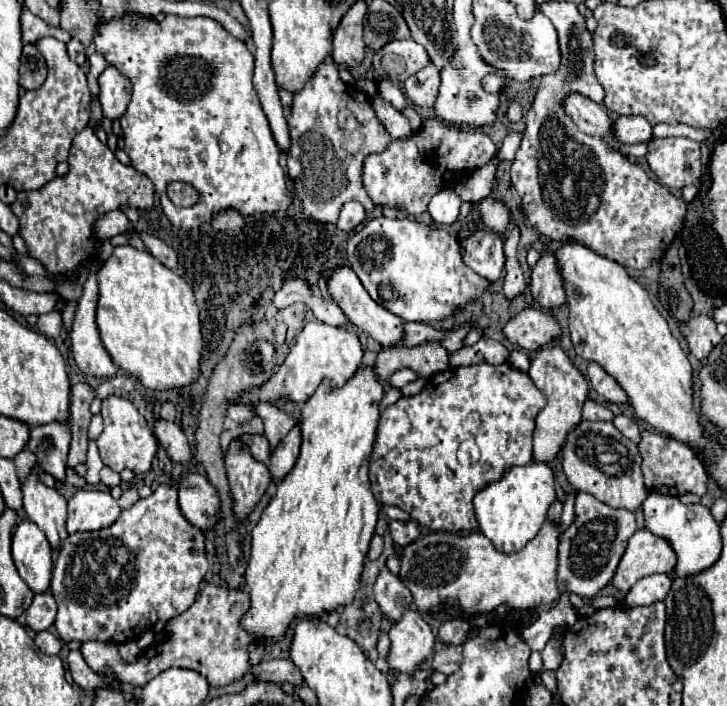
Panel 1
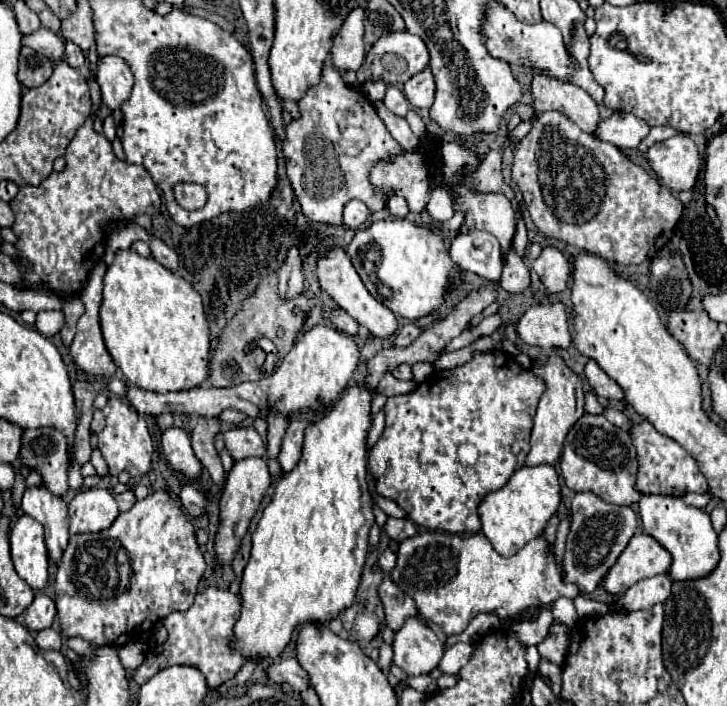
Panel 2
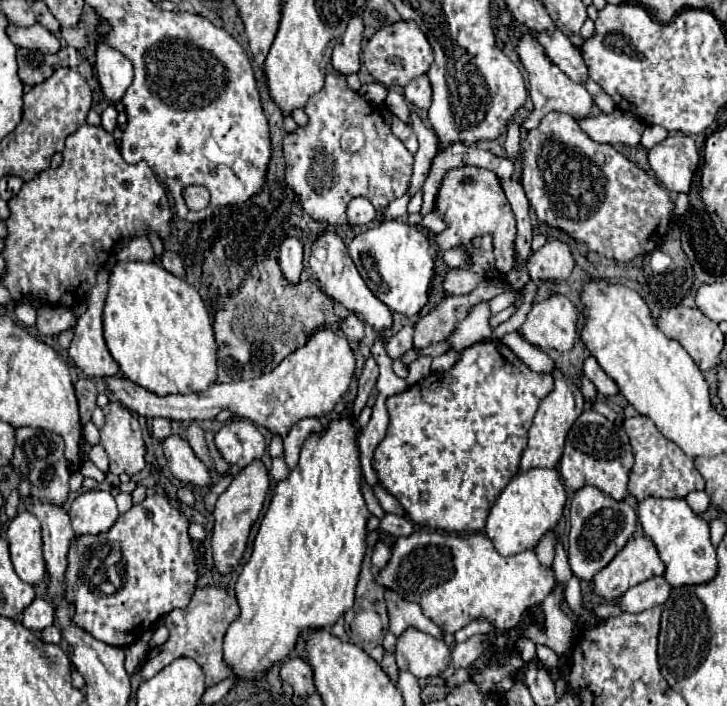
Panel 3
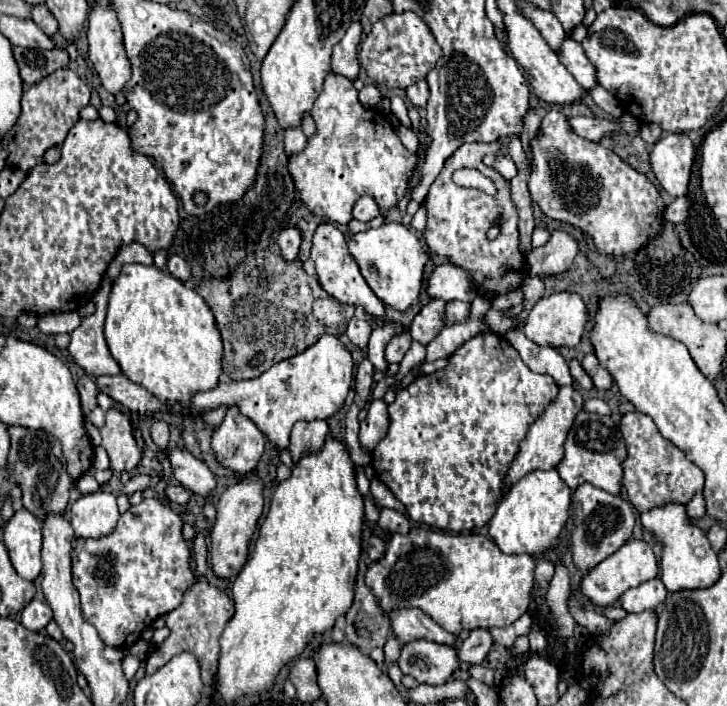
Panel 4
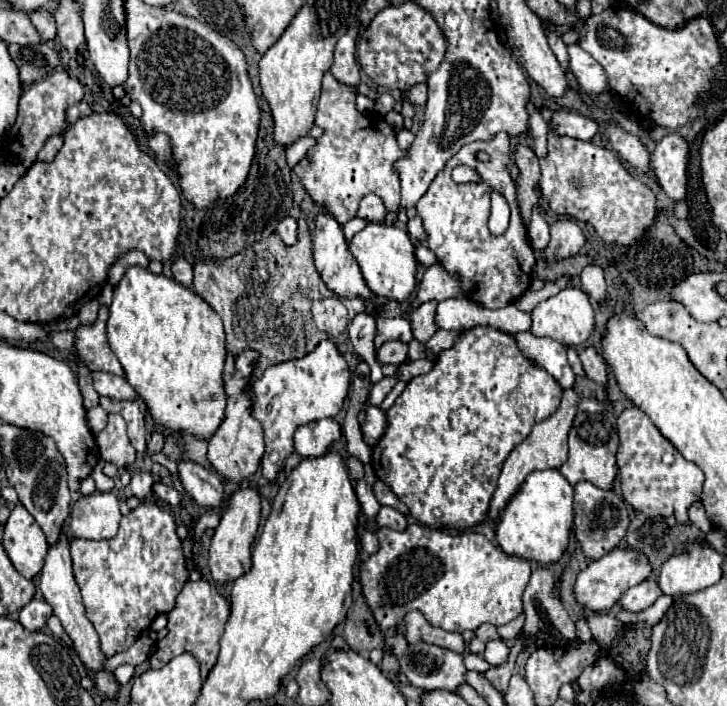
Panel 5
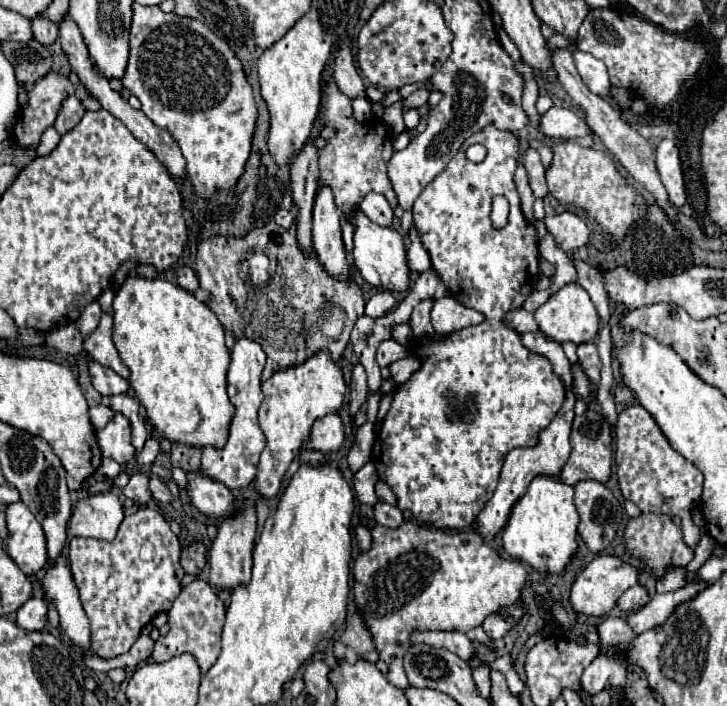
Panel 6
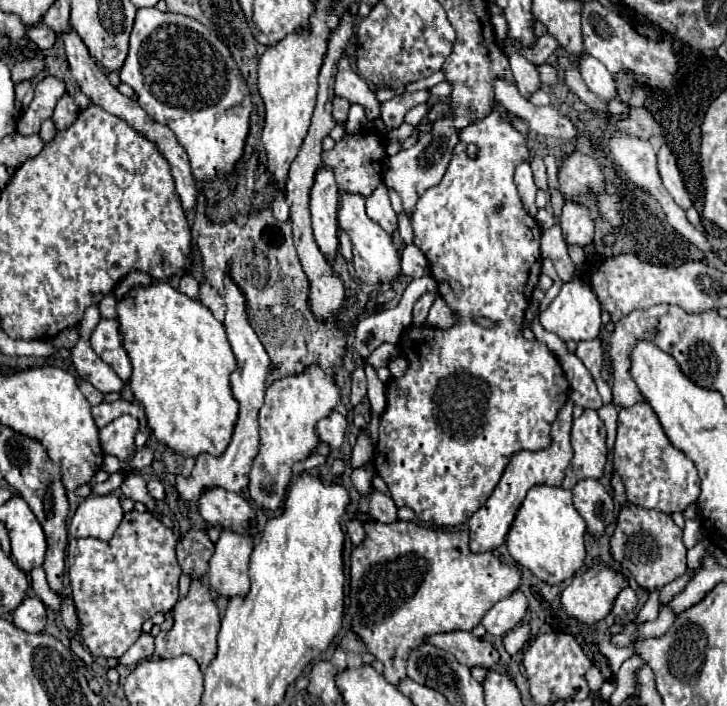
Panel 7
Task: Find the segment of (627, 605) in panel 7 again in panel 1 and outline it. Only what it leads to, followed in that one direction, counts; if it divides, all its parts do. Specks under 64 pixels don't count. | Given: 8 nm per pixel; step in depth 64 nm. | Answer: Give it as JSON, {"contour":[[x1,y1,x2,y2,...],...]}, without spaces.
{"contour":[[652,574,646,576,642,580,638,580,630,592,626,594,624,602,634,608,634,606,650,606,654,602,660,602,666,598,668,590,670,590,672,578,668,574]]}

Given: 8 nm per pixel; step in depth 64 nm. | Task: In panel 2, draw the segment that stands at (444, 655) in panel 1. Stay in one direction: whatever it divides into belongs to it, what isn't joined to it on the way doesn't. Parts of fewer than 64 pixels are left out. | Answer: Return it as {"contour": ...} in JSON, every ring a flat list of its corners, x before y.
{"contour":[[458,642,458,644,450,646,450,648,444,652,442,660,440,660,440,670,442,670,444,674,456,674,456,672,460,672,460,668,466,666,468,660,472,658,474,648,476,648,476,646,474,646,472,642,468,642,468,644]]}

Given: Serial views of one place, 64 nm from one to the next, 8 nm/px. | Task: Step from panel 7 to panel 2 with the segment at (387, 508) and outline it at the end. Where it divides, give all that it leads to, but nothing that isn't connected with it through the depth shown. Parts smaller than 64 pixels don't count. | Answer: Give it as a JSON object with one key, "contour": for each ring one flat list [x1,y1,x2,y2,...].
{"contour":[[388,518,384,524,384,532,394,540,406,540,418,534,416,524,410,518]]}

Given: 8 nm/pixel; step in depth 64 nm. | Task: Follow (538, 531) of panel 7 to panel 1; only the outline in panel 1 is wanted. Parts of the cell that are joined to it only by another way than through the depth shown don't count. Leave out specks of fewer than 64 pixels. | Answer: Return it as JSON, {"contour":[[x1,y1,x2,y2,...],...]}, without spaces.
{"contour":[[530,462,526,466,510,468,498,482,492,482,484,490,480,490,474,498,474,510,480,532,492,540,496,550,512,554,522,550,526,542,530,542,538,534,554,500,556,490,552,468,544,462]]}

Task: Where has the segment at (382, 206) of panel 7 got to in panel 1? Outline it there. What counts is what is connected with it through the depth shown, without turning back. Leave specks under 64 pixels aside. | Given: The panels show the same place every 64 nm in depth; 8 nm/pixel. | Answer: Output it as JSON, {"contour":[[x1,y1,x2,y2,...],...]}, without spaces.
{"contour":[[348,202,348,204,344,204,336,226,338,226,340,230,344,230,344,232,352,232,358,224,364,222,364,218,366,218,364,206,362,206,360,202]]}

